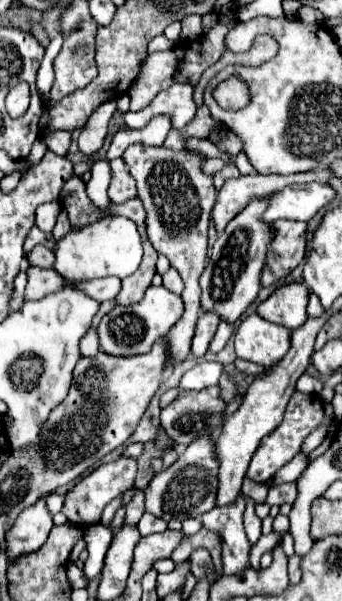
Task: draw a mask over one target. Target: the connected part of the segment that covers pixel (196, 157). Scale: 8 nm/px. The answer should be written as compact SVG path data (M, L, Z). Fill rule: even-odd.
M133 143L123 153L123 159L129 167L129 173L137 181L137 193L147 211L147 233L149 241L157 249L157 253L167 255L171 265L179 271L185 291L181 293L185 301L185 313L167 333L171 365L183 361L191 349L193 329L201 311L201 287L199 277L205 269L207 257L207 227L209 215L215 203L215 187L213 177L203 173L205 157L199 151L171 151L167 147L149 147L143 143Z

